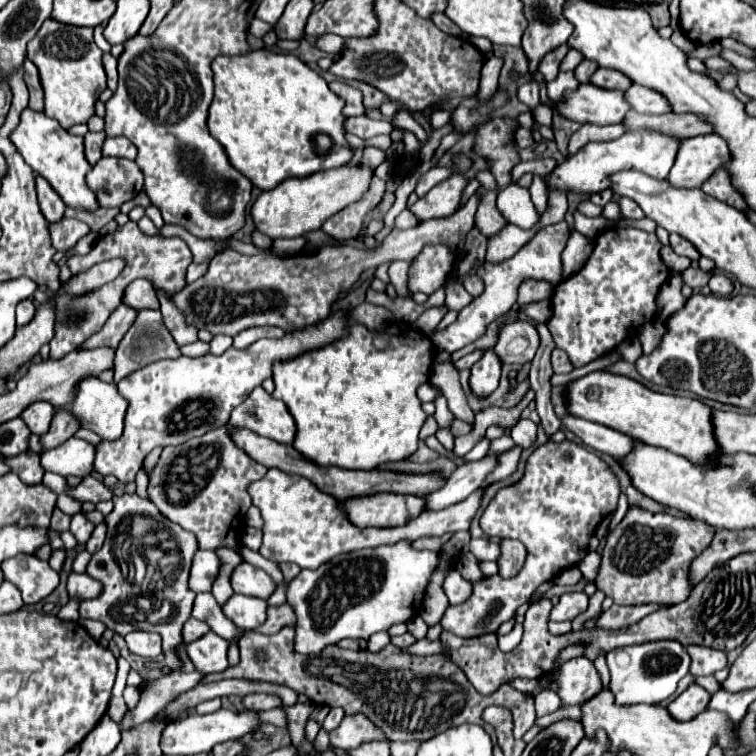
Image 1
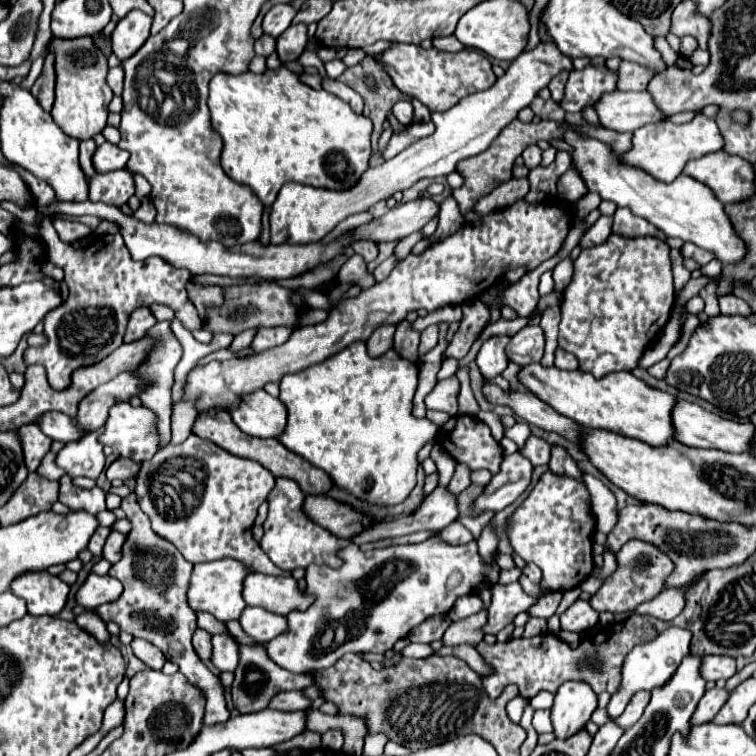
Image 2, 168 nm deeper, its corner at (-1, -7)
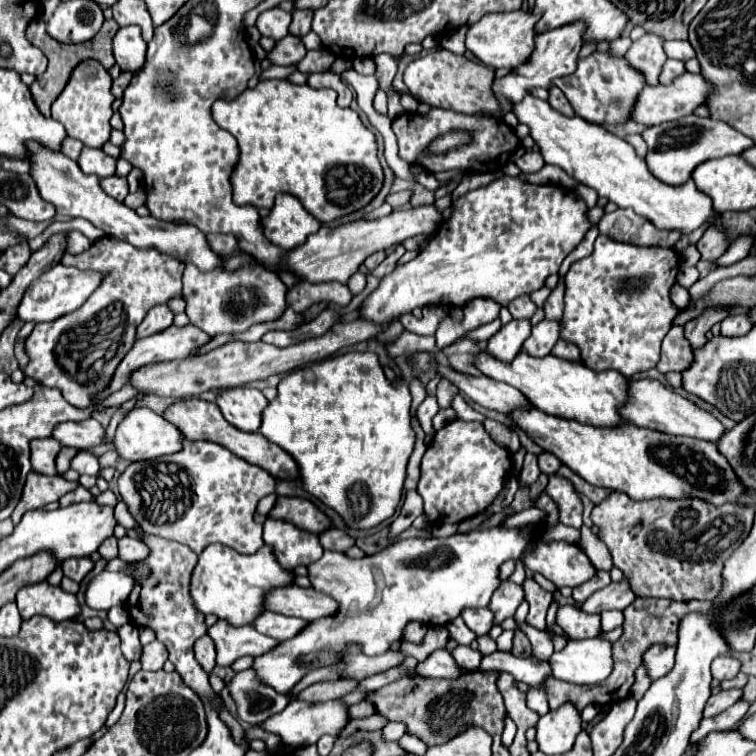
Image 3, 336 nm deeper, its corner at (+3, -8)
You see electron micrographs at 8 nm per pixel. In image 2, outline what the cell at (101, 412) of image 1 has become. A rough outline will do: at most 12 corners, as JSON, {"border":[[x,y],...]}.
{"border":[[111,407],[99,439],[121,457],[149,461],[161,447],[147,407]]}

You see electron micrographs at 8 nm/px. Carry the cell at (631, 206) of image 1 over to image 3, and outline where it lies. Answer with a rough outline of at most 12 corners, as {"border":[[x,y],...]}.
{"border":[[617,208],[599,232],[635,246],[671,248],[681,234],[659,230],[631,208]]}

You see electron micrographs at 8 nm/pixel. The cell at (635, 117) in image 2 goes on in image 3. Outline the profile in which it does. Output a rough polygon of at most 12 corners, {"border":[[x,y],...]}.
{"border":[[685,72],[645,86],[629,118],[643,126],[689,116],[711,86]]}

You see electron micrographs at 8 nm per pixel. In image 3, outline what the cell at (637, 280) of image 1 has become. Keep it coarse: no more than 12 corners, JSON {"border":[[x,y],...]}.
{"border":[[599,236],[565,276],[561,340],[595,372],[655,368],[673,248]]}

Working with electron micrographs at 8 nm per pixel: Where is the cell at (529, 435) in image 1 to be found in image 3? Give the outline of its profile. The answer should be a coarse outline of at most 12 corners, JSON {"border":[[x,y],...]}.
{"border":[[551,452],[539,454],[539,468],[543,474],[553,474],[561,460]]}

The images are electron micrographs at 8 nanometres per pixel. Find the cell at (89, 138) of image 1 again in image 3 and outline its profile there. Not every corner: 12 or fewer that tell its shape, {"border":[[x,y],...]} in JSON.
{"border":[[65,138],[63,154],[79,160],[83,144],[73,138]]}

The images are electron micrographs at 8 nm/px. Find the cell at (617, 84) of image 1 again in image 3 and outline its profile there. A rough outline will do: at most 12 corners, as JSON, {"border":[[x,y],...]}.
{"border":[[645,34],[625,54],[629,66],[655,86],[667,60],[663,38]]}

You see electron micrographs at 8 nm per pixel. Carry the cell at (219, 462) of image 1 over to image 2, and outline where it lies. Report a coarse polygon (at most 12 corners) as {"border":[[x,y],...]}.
{"border":[[189,435],[135,495],[187,561],[285,575],[253,539],[275,477]]}

